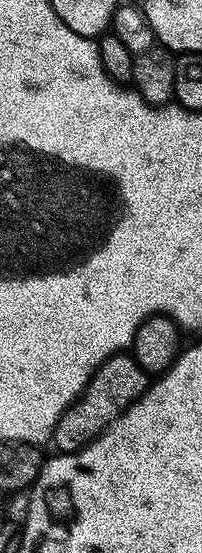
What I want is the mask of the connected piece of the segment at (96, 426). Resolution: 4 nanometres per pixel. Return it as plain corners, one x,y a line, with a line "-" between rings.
112,354
106,360
100,363
99,367
94,369
93,375
86,381
81,395
62,413
63,417
58,417
57,423
53,428
53,441
60,453
70,454
87,447
96,436
100,435
116,418
123,415
132,404
136,404
143,397
143,393
149,387
149,377
144,372
143,367
135,360
131,354

